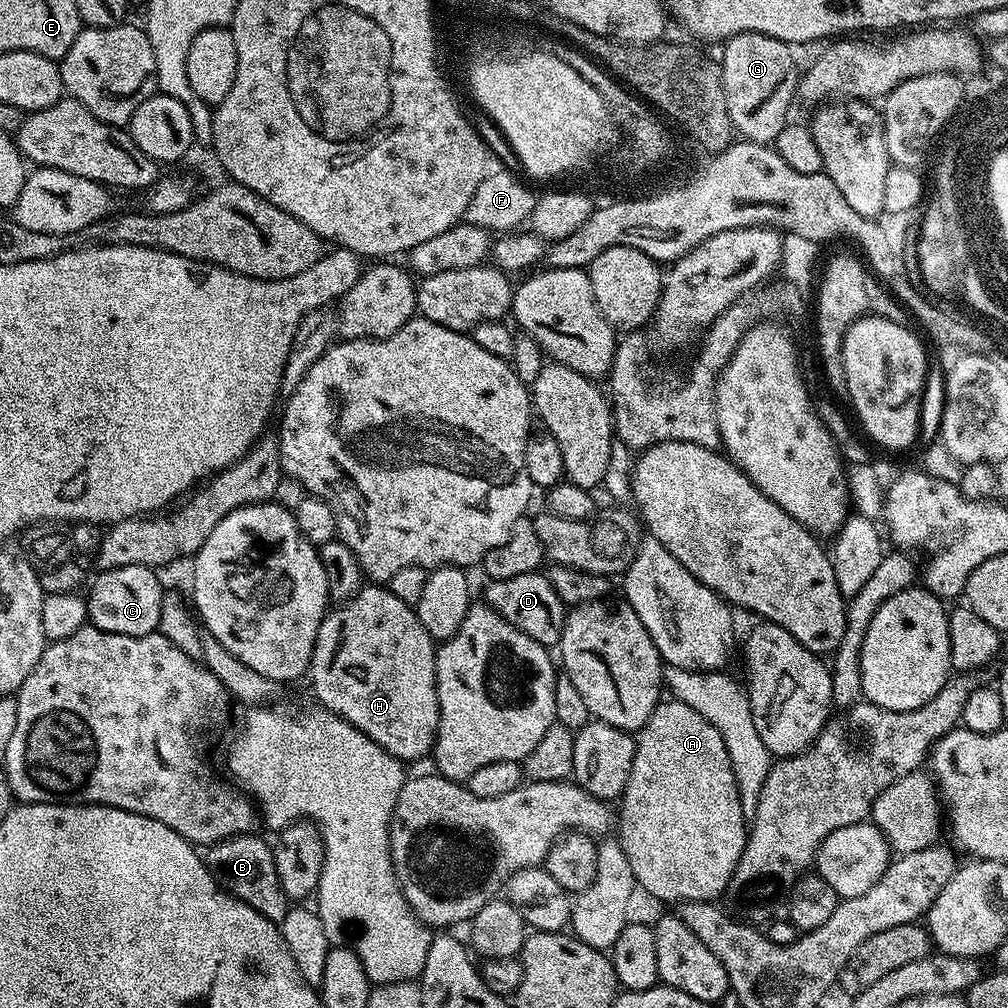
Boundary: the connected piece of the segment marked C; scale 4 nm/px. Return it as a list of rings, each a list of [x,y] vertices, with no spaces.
[[[135,564],[118,566],[105,572],[97,571],[95,575],[92,589],[90,584],[86,592],[91,627],[127,636],[145,636],[159,629],[166,592],[160,589],[160,580],[156,577],[159,575],[153,569]]]

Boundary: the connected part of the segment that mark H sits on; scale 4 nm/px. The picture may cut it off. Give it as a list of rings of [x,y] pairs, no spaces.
[[[369,583],[353,600],[333,607],[320,624],[310,665],[315,699],[335,716],[350,722],[350,726],[362,730],[366,738],[378,742],[382,750],[394,754],[399,760],[420,760],[432,751],[440,717],[436,649],[432,636],[426,634],[422,622],[418,622],[413,605],[402,602],[402,598],[394,598],[387,587]]]

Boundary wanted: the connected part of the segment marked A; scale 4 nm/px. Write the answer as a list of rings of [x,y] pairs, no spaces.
[[[668,698],[656,705],[654,714],[645,722],[644,727],[639,729],[635,737],[636,749],[634,750],[634,766],[630,770],[630,778],[624,787],[624,795],[618,804],[618,839],[625,851],[627,861],[633,871],[637,885],[644,888],[650,894],[663,902],[676,900],[683,902],[686,900],[711,900],[715,901],[716,896],[724,896],[728,891],[728,883],[732,881],[734,870],[738,866],[738,858],[742,858],[742,850],[748,841],[749,825],[742,814],[742,802],[738,794],[738,786],[734,782],[734,770],[730,762],[730,754],[726,754],[726,745],[722,742],[722,734],[702,718],[702,714],[690,710],[682,702]]]

